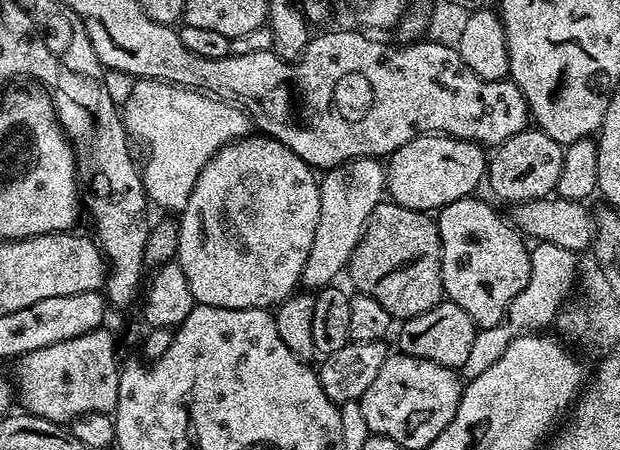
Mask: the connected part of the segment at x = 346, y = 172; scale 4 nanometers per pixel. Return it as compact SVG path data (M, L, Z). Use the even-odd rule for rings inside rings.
M362 156L359 160L337 164L320 177L319 222L315 225L315 242L311 242L311 254L307 254L301 275L301 284L306 289L328 288L340 272L342 275L348 269L351 254L360 242L375 206L382 203L386 195L385 170L386 165L380 159Z

